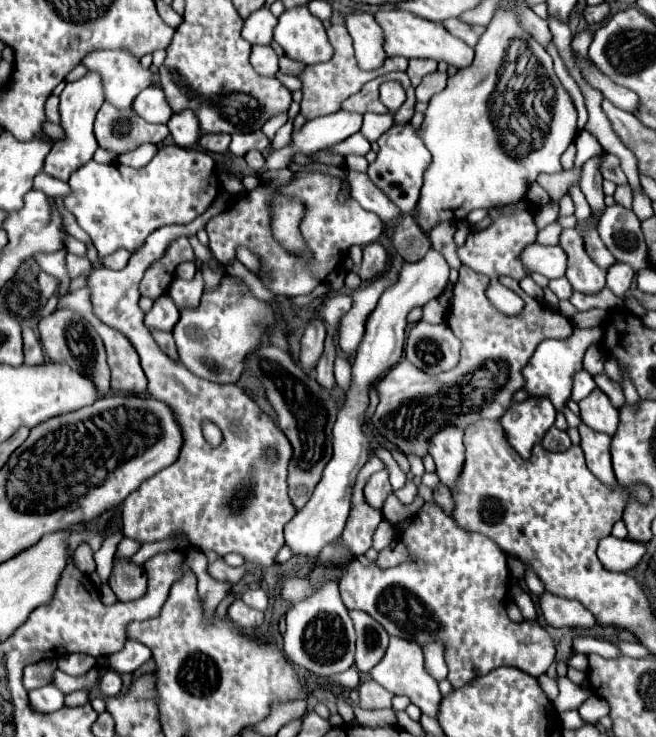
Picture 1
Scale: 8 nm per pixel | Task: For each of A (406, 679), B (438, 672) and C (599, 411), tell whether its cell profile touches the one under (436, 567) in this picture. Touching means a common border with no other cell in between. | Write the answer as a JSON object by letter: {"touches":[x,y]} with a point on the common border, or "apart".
{"A":{"touches":[407,639]},"B":{"touches":[444,652]},"C":"apart"}

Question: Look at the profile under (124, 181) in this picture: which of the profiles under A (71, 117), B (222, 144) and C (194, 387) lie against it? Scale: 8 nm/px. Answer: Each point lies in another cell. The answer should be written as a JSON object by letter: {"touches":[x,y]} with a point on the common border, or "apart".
{"A":{"touches":[77,167]},"B":{"touches":[205,151]},"C":{"touches":[175,223]}}

